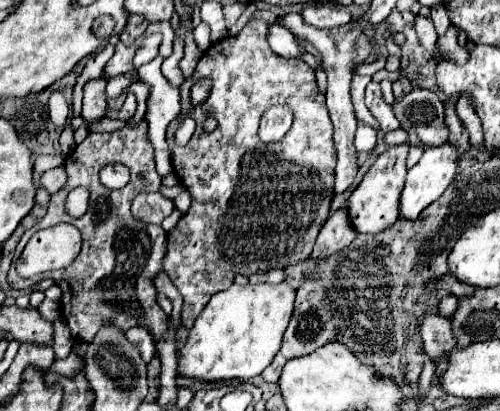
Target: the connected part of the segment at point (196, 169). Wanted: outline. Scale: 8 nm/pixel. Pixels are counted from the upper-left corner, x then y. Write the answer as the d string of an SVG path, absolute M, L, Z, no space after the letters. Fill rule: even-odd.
M250 19L236 37L216 41L198 61L192 79L186 79L180 85L180 95L182 111L168 125L166 139L172 153L174 173L192 195L192 205L188 213L180 217L178 225L168 231L164 271L184 297L182 325L192 327L210 297L218 291L226 291L234 283L236 273L252 275L268 269L284 269L312 253L318 231L328 219L330 199L334 195L336 147L332 121L328 117L324 95L318 91L314 69L310 69L302 59L276 55L268 45L268 23L262 19ZM198 79L210 79L212 91L204 103L192 105L190 89ZM272 105L288 105L294 113L294 123L286 137L278 143L262 143L256 137L258 121ZM184 117L192 117L196 121L196 131L188 145L180 147L174 141L174 133ZM206 117L214 117L218 121L212 133L206 133L202 127Z

